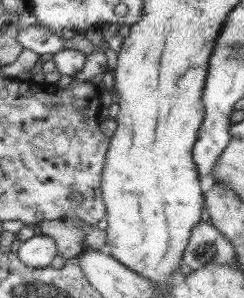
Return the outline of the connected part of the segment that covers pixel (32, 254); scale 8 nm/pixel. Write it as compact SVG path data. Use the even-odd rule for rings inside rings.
M42 233L21 242L17 255L27 267L34 270L45 269L58 255L57 244L53 237Z

